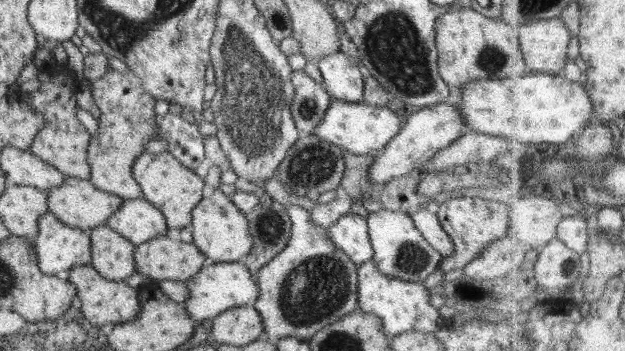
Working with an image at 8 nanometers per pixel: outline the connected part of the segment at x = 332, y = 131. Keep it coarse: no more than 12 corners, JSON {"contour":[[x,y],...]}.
{"contour":[[331,98],[313,133],[343,151],[380,152],[402,110]]}

